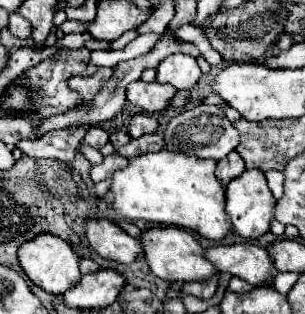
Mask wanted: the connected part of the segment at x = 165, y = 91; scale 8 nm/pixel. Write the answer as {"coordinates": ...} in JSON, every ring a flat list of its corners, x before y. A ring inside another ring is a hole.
{"coordinates":[[133,81,127,85,127,99,141,107,143,111,149,113,161,113,167,111,169,101,177,93,175,87,171,85,159,85,157,81,153,83,143,83,143,81]]}

